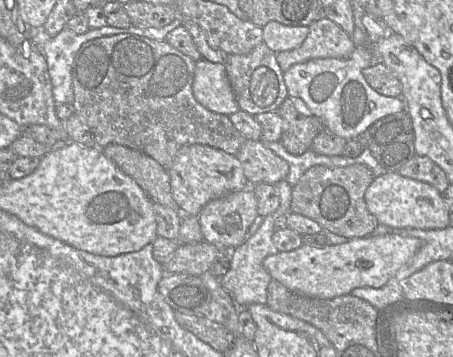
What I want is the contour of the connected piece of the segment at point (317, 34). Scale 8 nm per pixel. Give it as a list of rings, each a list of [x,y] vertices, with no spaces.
[[[323,17],[309,26],[309,33],[297,48],[276,53],[283,72],[291,66],[318,58],[345,59],[355,49],[351,35],[332,20]]]

